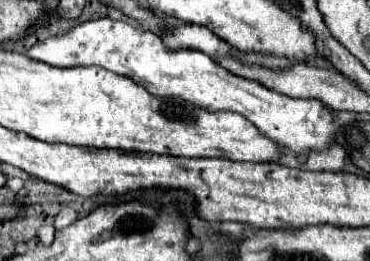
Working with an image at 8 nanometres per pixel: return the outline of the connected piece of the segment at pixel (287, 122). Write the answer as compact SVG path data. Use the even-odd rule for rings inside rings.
M96 19L96 21L86 21L76 25L64 35L58 37L48 37L46 41L40 41L32 45L26 51L28 57L48 63L52 67L88 67L88 65L98 65L104 67L112 73L130 77L136 85L144 87L156 97L164 95L180 95L188 103L196 107L206 107L208 111L234 111L244 115L248 121L252 121L264 135L268 135L272 141L276 141L282 149L290 149L296 155L310 151L310 149L326 149L336 143L336 137L340 135L338 129L332 123L332 111L324 107L316 99L292 99L282 93L274 93L272 89L266 89L264 85L258 85L256 81L248 81L242 77L232 75L230 71L222 69L216 61L212 61L208 55L196 51L196 49L178 49L172 51L170 47L164 45L164 41L158 35L152 35L150 31L142 31L138 27L132 27L130 23L124 21L114 21L114 19Z

